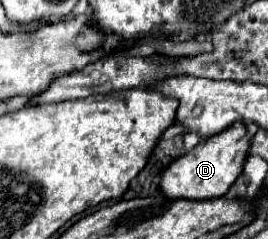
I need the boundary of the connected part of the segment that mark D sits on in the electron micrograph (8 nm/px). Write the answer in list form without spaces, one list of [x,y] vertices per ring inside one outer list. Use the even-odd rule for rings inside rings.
[[[230,127],[222,135],[210,139],[210,143],[198,143],[194,151],[180,155],[174,159],[162,173],[158,183],[158,191],[168,199],[192,199],[192,201],[206,201],[214,197],[226,195],[232,187],[236,177],[242,173],[244,161],[248,157],[250,139],[246,127]]]

